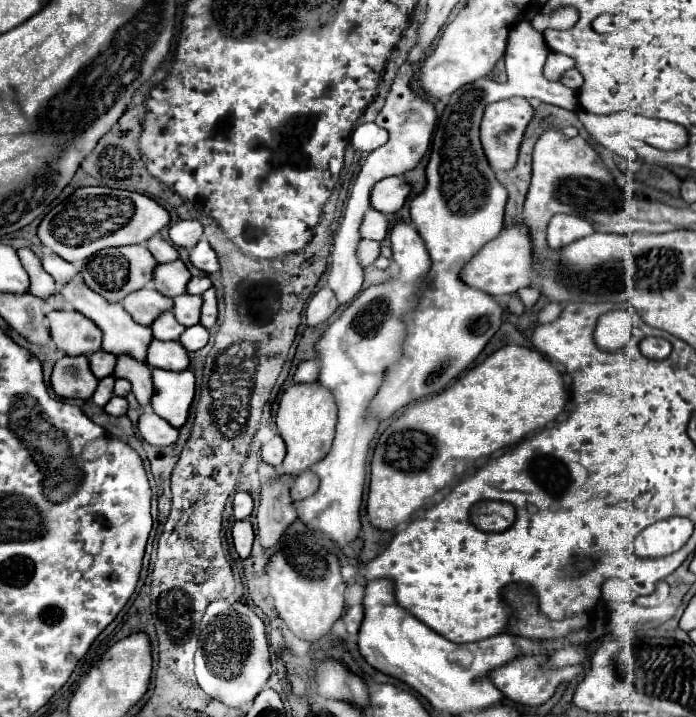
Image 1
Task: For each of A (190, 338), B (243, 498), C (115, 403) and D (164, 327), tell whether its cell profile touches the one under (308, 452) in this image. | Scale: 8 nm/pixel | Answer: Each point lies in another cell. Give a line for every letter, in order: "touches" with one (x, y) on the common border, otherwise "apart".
A: apart
B: apart
C: apart
D: apart

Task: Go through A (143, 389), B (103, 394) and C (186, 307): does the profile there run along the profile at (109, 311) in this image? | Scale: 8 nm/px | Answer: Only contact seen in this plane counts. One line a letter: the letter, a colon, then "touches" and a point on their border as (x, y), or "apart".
A: touches (132, 357)
B: apart
C: apart

